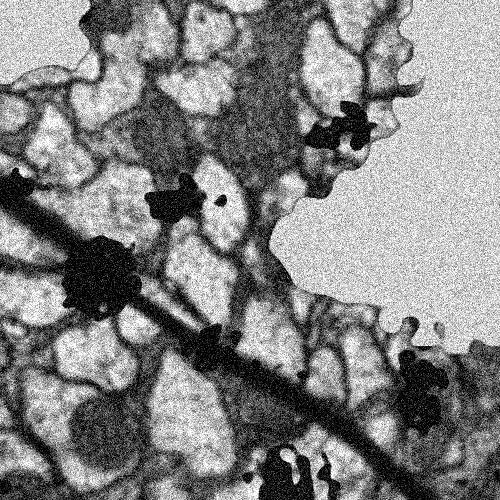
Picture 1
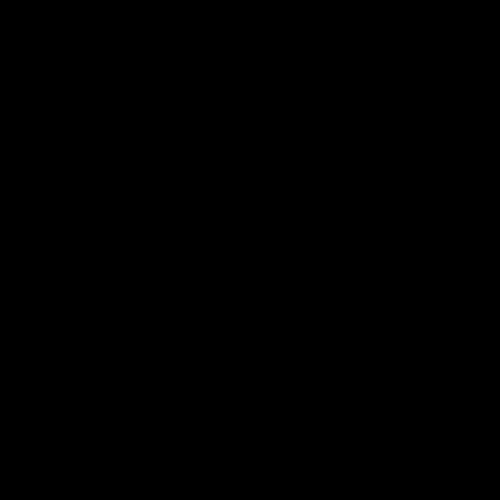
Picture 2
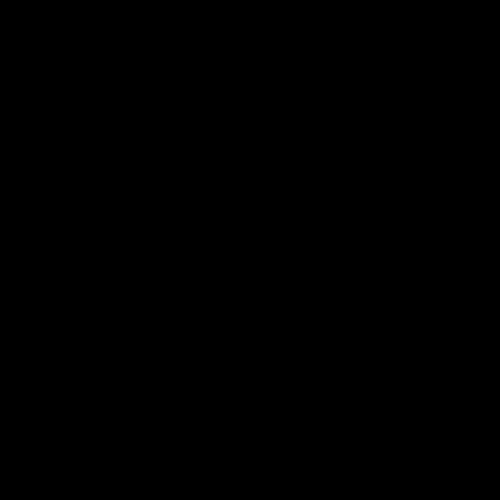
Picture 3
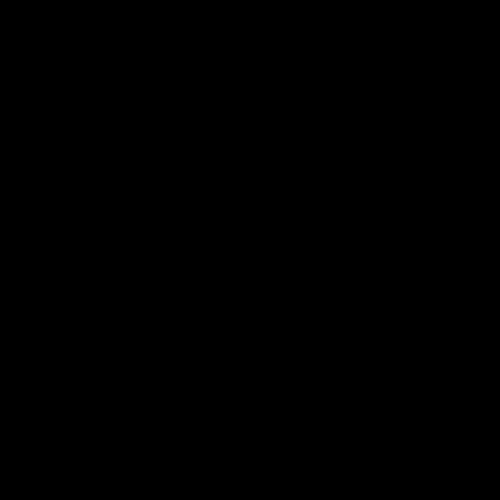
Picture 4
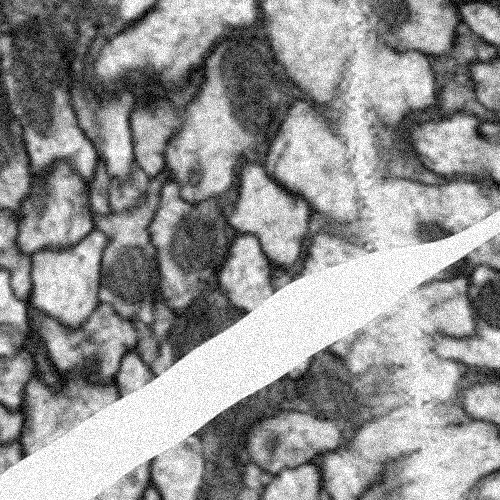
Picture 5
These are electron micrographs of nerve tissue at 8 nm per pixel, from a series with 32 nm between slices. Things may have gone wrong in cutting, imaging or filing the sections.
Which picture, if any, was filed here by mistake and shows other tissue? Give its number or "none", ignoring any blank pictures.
none

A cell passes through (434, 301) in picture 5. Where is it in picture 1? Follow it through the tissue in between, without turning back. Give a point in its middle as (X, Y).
(116, 211)

